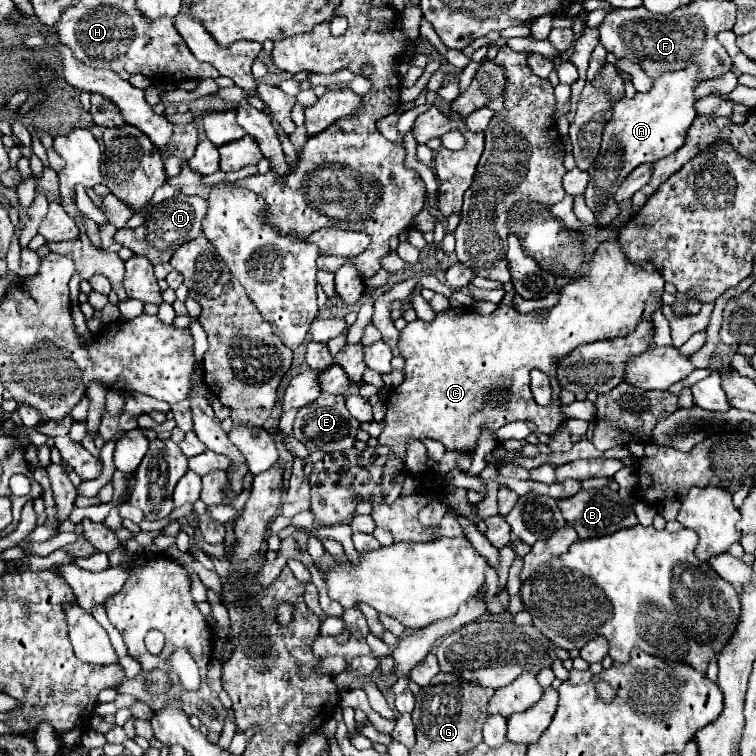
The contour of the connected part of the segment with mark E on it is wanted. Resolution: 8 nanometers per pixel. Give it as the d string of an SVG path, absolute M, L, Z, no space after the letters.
M325 392L319 394L315 404L307 404L307 408L301 408L297 414L297 420L293 424L295 438L303 442L311 452L323 450L323 452L335 452L335 450L347 450L353 446L355 432L359 430L359 422L347 412L345 398L343 396L327 396Z

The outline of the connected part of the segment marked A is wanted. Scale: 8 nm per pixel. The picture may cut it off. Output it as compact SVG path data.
M691 64L683 70L665 72L663 76L653 80L649 92L637 92L631 100L623 98L615 102L613 116L603 128L601 150L595 158L593 170L589 168L589 186L585 190L585 202L595 212L599 226L611 224L619 208L613 200L619 184L631 174L633 168L655 162L659 158L677 152L685 144L685 136L689 126L693 124L697 110L695 110L695 88L699 86L699 66Z

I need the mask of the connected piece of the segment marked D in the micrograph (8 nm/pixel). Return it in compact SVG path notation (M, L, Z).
M177 194L161 204L155 204L149 214L145 216L145 222L135 228L121 228L115 234L115 240L127 248L131 248L135 254L139 256L147 256L153 264L159 262L169 262L171 254L187 240L193 240L201 234L201 222L203 216L207 212L207 202L199 196L185 196L185 194Z

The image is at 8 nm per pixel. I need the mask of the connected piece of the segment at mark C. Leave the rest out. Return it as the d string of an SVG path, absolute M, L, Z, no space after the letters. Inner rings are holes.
M611 238L603 242L593 254L593 266L589 274L585 278L577 278L565 284L559 290L559 302L553 308L521 314L513 306L499 304L499 308L489 316L479 316L471 308L449 308L445 312L439 312L439 316L431 324L423 320L407 324L401 330L397 344L401 356L405 358L405 380L401 386L397 386L397 390L393 390L387 400L385 426L379 436L379 444L391 448L395 456L399 456L399 460L407 456L407 444L411 440L423 442L427 438L447 444L447 450L463 450L467 454L473 454L483 430L495 434L503 424L515 420L531 420L537 426L537 432L551 436L565 422L559 402L561 384L555 376L559 360L563 360L563 356L573 352L573 348L577 348L579 344L627 336L635 330L641 318L651 320L653 310L661 306L663 284L665 280L655 268L651 268L651 264L643 264L637 268L623 256L617 238ZM531 368L539 368L551 378L553 402L547 408L541 408L531 396Z

